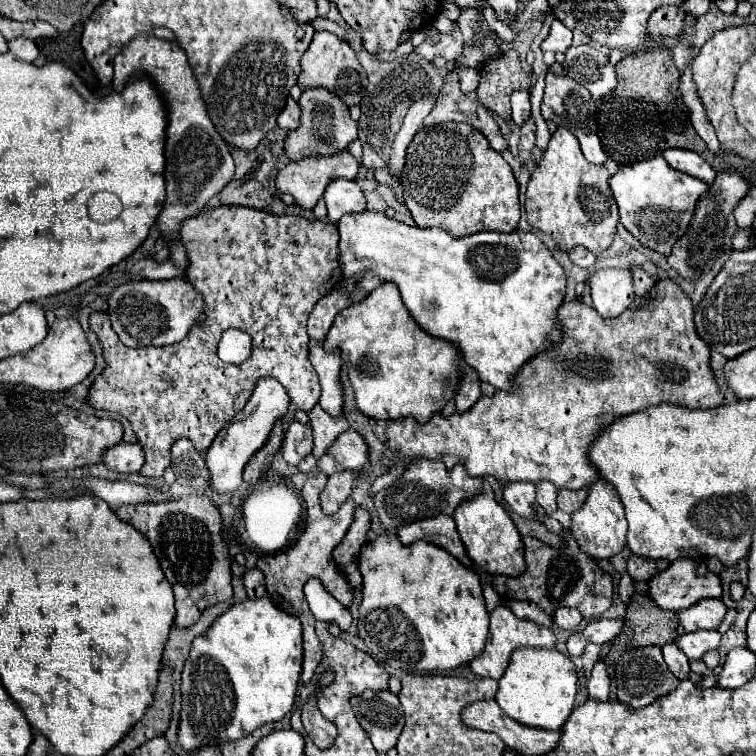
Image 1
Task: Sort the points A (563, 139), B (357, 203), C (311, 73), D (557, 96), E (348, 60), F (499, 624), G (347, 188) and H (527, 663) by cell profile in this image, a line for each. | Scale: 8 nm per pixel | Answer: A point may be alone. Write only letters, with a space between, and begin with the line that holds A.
A
B G
C E
D
F
H

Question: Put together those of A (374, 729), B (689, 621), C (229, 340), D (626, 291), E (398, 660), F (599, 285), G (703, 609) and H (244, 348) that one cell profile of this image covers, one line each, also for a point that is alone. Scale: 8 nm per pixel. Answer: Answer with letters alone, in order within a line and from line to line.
A
B G
C H
D F
E

